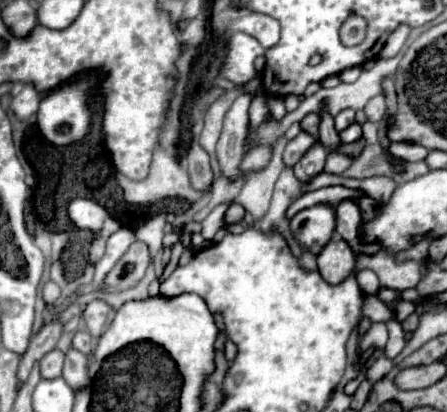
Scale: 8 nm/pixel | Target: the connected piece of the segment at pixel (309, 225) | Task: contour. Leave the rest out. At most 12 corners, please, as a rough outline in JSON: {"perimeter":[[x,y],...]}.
{"perimeter":[[315,204],[291,218],[313,254],[331,240],[335,208]]}

